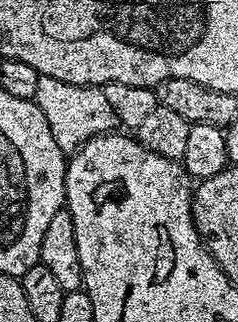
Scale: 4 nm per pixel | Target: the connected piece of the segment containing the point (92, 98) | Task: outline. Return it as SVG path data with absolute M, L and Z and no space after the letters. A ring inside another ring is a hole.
M41 77L35 102L42 115L46 115L46 123L50 123L50 131L65 155L75 153L90 139L113 132L118 125L116 113L103 88L94 85L75 85L62 83L62 79Z

